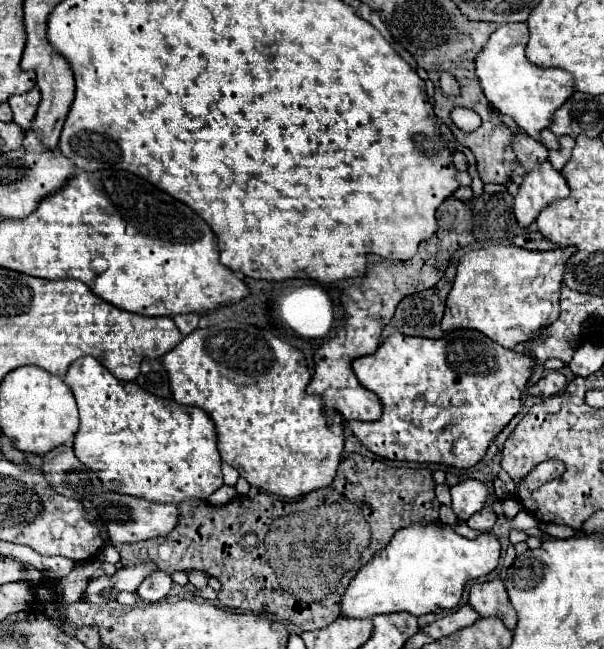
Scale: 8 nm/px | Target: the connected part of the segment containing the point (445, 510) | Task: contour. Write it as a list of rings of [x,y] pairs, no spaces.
[[[442,505],[440,507],[440,521],[444,523],[444,525],[450,525],[450,527],[454,527],[456,531],[458,531],[458,525],[462,523],[456,515],[454,515],[454,511],[450,509],[450,507],[446,507],[446,505]]]

